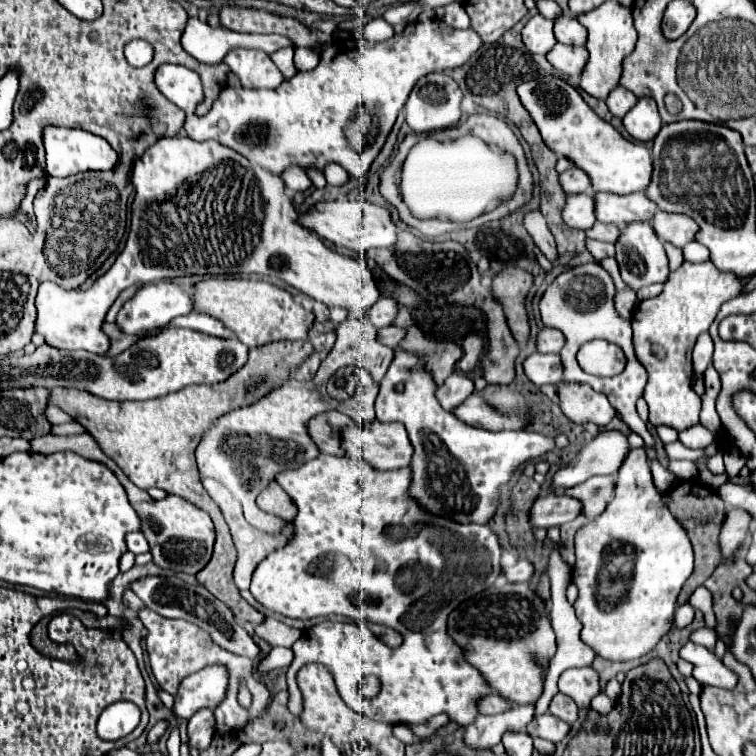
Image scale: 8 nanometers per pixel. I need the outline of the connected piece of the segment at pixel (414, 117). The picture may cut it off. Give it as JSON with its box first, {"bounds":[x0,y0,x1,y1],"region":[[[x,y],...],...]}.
{"bounds":[405,73,463,133],"region":[[[445,73],[425,75],[417,81],[417,85],[413,87],[413,91],[405,103],[407,125],[415,133],[429,133],[429,131],[453,127],[461,119],[461,99],[463,99],[463,93],[449,75],[445,75]]]}

